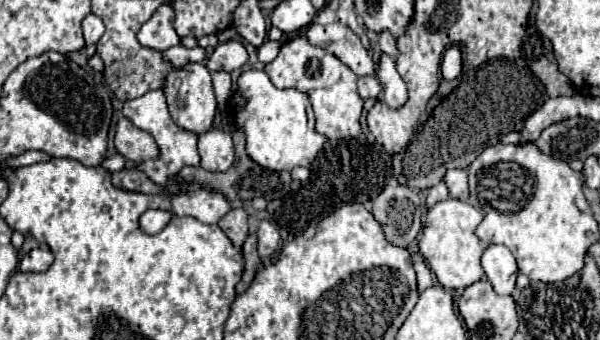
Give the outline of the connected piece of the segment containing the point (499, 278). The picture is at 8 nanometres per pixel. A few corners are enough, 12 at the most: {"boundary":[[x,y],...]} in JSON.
{"boundary":[[489,245],[481,267],[499,295],[511,295],[517,263],[505,245]]}

